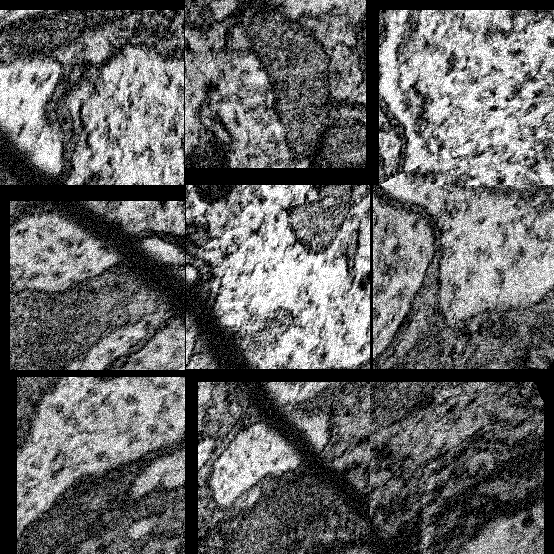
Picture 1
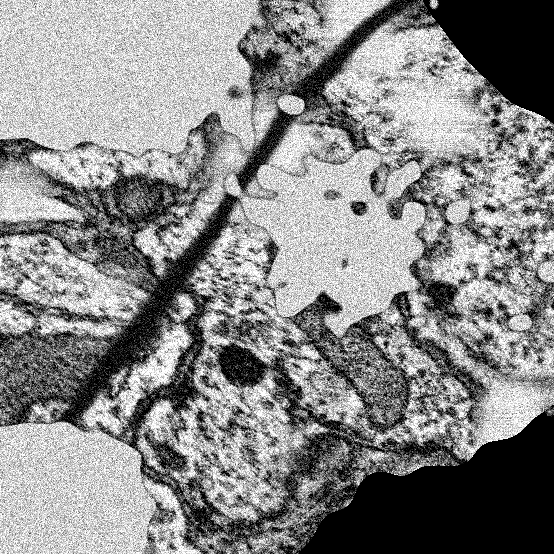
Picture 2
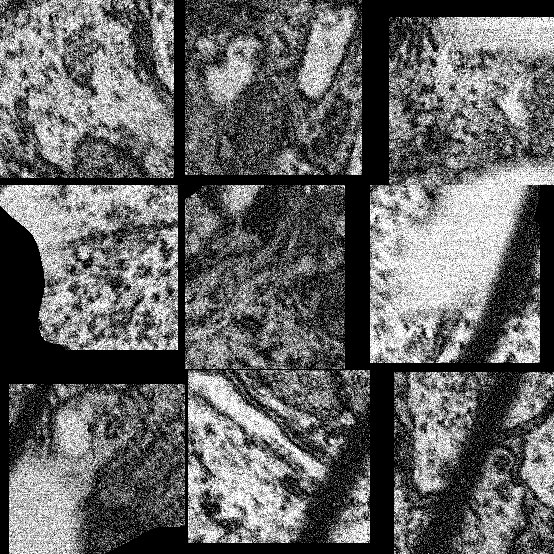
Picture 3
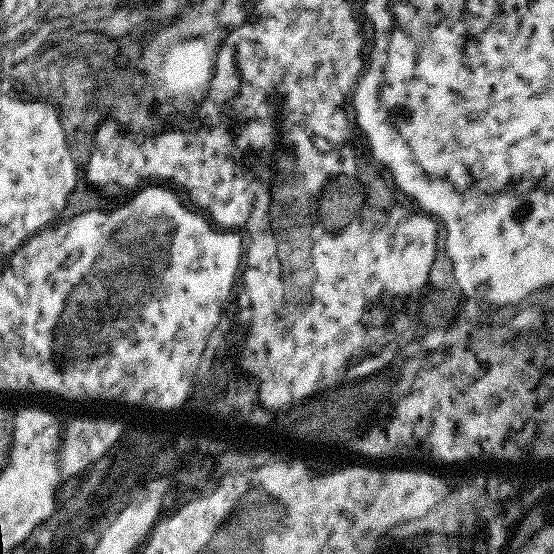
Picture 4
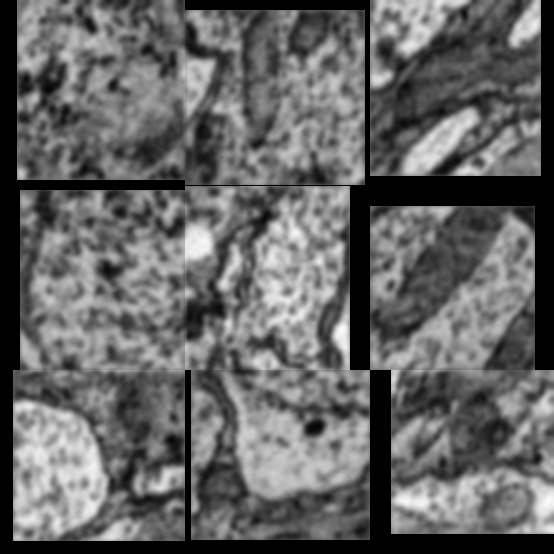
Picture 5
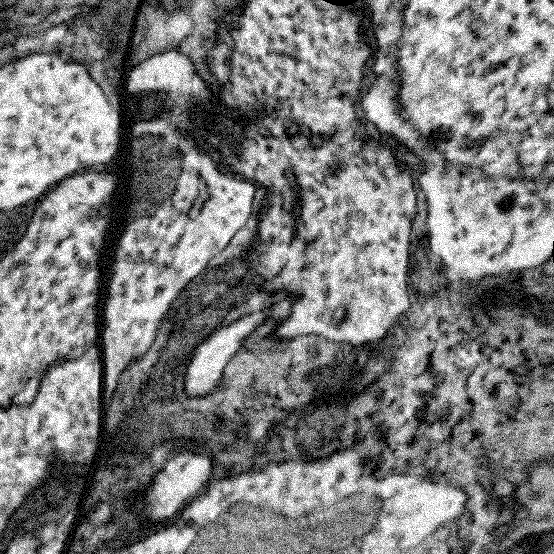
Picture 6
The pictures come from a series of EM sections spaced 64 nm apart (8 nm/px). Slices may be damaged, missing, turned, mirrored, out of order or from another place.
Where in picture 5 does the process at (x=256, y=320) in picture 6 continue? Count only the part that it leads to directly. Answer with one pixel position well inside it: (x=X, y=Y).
(x=532, y=21)

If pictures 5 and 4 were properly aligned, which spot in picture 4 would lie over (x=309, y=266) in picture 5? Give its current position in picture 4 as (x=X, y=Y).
(x=331, y=46)

